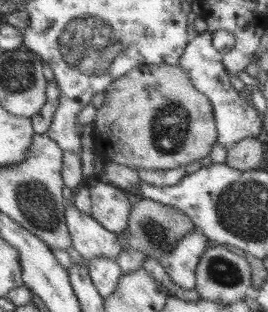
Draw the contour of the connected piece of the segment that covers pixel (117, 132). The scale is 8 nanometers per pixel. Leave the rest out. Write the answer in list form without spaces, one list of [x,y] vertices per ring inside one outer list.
[[[140,64],[138,67],[131,69],[126,75],[122,75],[116,81],[108,87],[108,90],[105,92],[104,104],[97,109],[97,116],[92,125],[96,126],[96,130],[93,134],[94,145],[96,147],[95,153],[98,153],[103,159],[104,162],[116,162],[125,166],[130,167],[130,169],[176,169],[177,167],[184,167],[191,161],[198,161],[202,157],[208,157],[210,155],[211,149],[214,147],[214,144],[217,142],[217,127],[214,117],[214,112],[212,109],[212,104],[208,100],[206,95],[199,93],[193,86],[190,81],[190,78],[187,76],[187,73],[178,65],[146,65]]]

